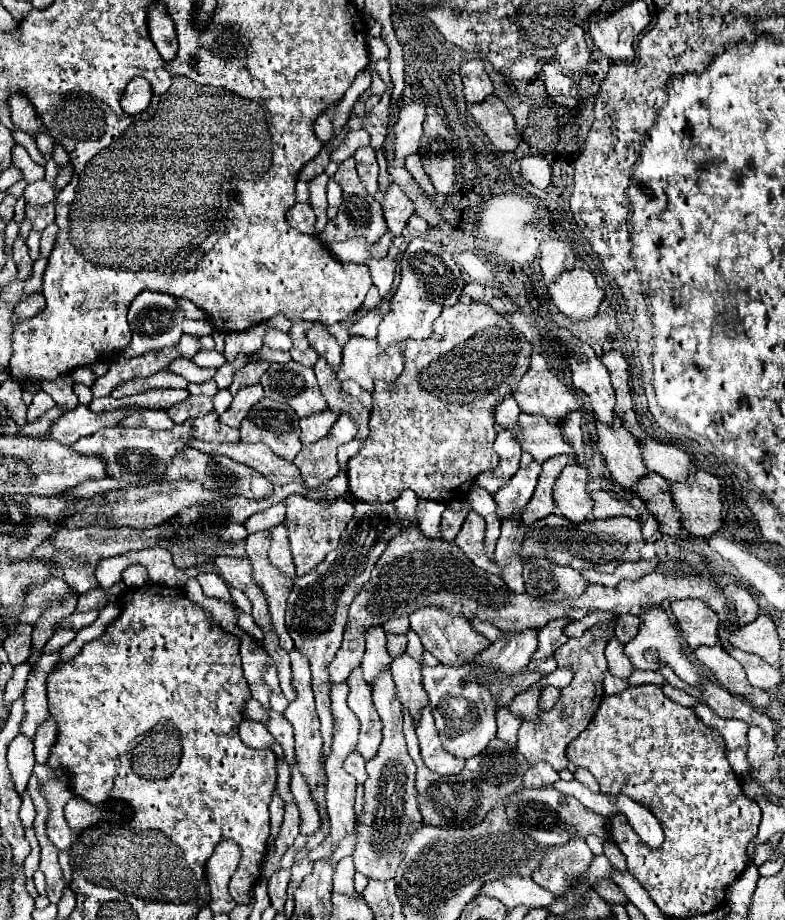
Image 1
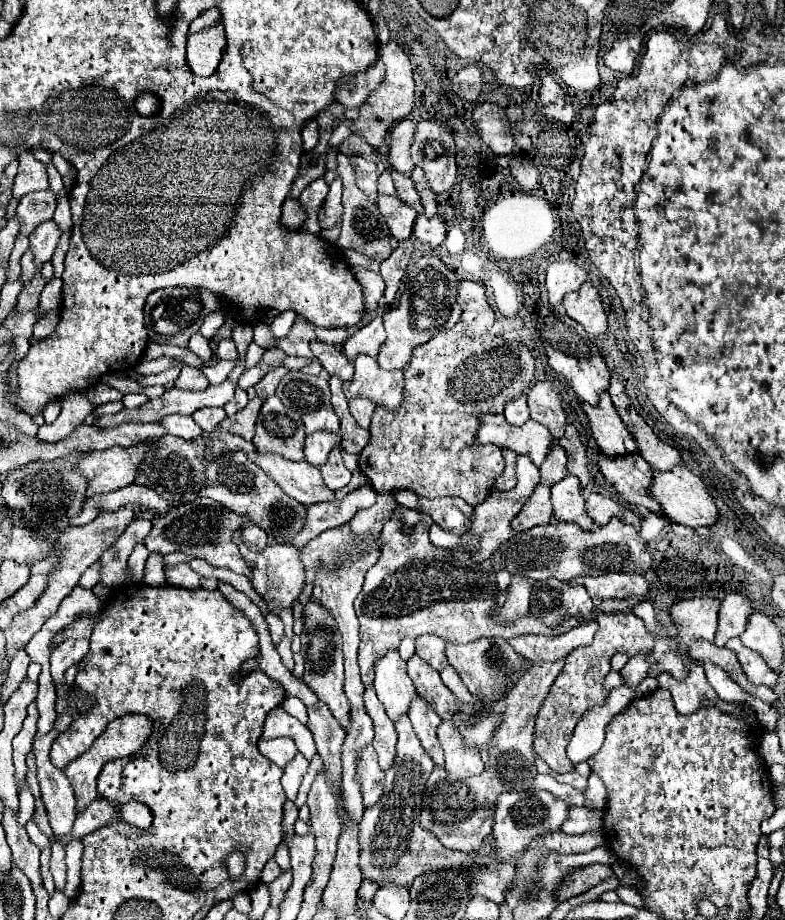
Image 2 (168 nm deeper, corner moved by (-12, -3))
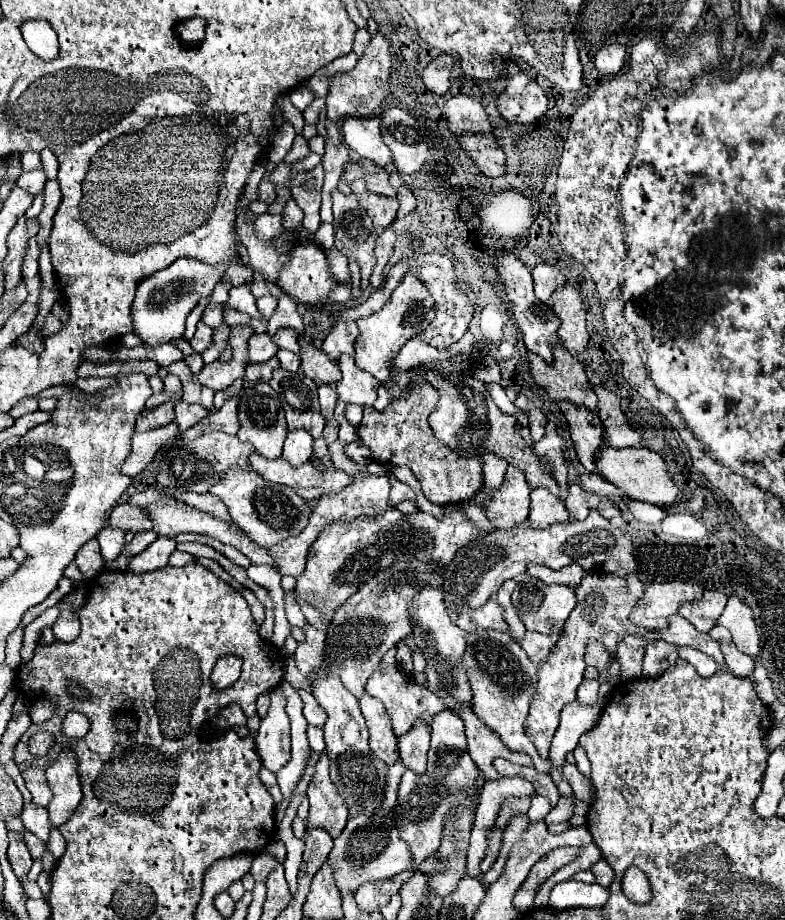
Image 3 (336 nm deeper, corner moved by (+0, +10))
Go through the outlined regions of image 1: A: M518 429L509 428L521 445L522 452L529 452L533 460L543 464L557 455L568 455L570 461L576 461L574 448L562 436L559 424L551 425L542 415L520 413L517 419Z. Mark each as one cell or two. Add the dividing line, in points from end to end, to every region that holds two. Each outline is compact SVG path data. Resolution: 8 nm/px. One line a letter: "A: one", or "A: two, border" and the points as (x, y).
A: one

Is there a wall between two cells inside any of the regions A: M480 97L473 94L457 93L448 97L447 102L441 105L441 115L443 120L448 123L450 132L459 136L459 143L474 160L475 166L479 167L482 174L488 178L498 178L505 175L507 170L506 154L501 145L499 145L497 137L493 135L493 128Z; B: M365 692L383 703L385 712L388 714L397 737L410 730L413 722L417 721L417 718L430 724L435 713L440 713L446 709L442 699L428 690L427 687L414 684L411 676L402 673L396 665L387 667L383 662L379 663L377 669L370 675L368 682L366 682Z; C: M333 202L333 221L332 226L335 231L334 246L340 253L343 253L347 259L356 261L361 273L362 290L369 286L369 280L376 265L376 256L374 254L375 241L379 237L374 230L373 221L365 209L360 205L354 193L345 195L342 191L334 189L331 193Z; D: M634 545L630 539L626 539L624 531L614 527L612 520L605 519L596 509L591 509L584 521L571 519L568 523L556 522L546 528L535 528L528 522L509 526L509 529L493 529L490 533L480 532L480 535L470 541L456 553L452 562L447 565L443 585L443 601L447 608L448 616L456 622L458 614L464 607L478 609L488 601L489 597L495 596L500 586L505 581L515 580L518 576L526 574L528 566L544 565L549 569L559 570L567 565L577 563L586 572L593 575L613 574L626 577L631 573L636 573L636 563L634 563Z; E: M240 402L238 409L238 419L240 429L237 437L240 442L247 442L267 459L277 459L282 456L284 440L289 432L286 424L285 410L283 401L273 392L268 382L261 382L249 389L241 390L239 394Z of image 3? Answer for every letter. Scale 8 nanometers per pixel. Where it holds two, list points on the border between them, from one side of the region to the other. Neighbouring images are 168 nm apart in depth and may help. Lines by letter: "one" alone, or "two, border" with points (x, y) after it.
A: two, border (492, 132), (465, 132), (459, 136)
B: one
C: one
D: one
E: one

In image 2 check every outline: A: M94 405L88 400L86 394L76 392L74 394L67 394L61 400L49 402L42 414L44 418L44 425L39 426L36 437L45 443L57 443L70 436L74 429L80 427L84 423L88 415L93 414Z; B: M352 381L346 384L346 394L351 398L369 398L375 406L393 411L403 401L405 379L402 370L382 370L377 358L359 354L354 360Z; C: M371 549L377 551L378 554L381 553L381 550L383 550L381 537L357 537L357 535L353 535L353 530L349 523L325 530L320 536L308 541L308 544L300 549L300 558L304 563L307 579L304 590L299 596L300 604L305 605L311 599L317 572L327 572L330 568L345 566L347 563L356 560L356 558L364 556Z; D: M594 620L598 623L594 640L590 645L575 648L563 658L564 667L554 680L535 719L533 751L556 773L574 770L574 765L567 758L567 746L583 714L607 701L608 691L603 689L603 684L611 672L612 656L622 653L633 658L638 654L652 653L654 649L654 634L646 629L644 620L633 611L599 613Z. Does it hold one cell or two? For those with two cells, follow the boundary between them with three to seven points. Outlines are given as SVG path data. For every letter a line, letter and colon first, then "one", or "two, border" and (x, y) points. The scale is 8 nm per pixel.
A: two, border (60, 400), (59, 414), (51, 423), (44, 423)
B: one
C: one
D: one

